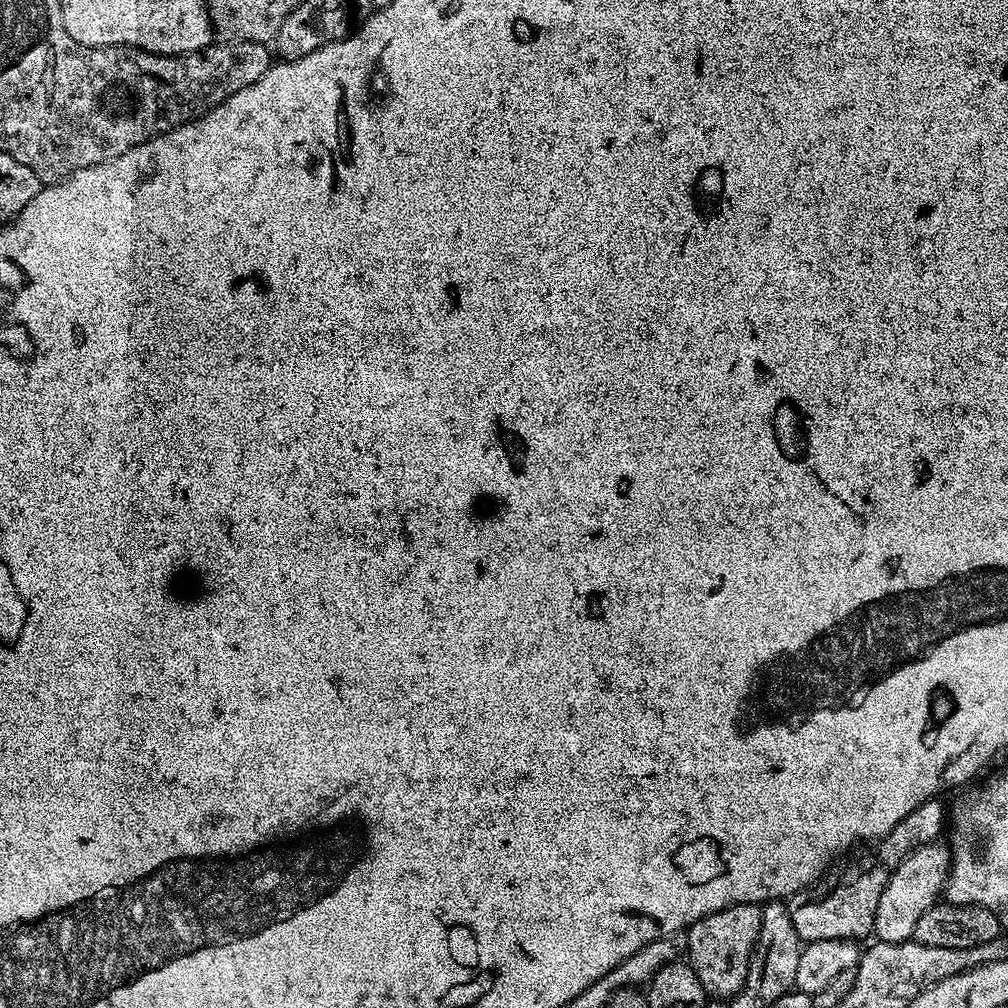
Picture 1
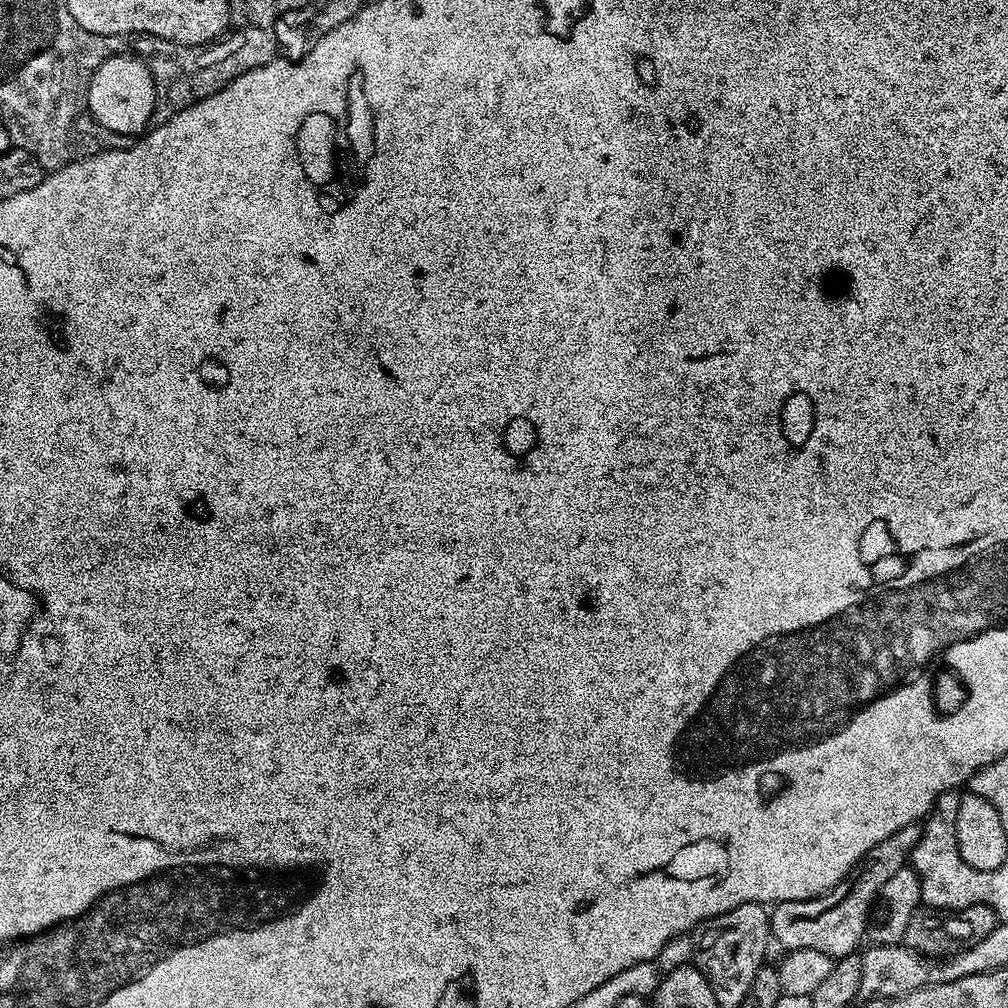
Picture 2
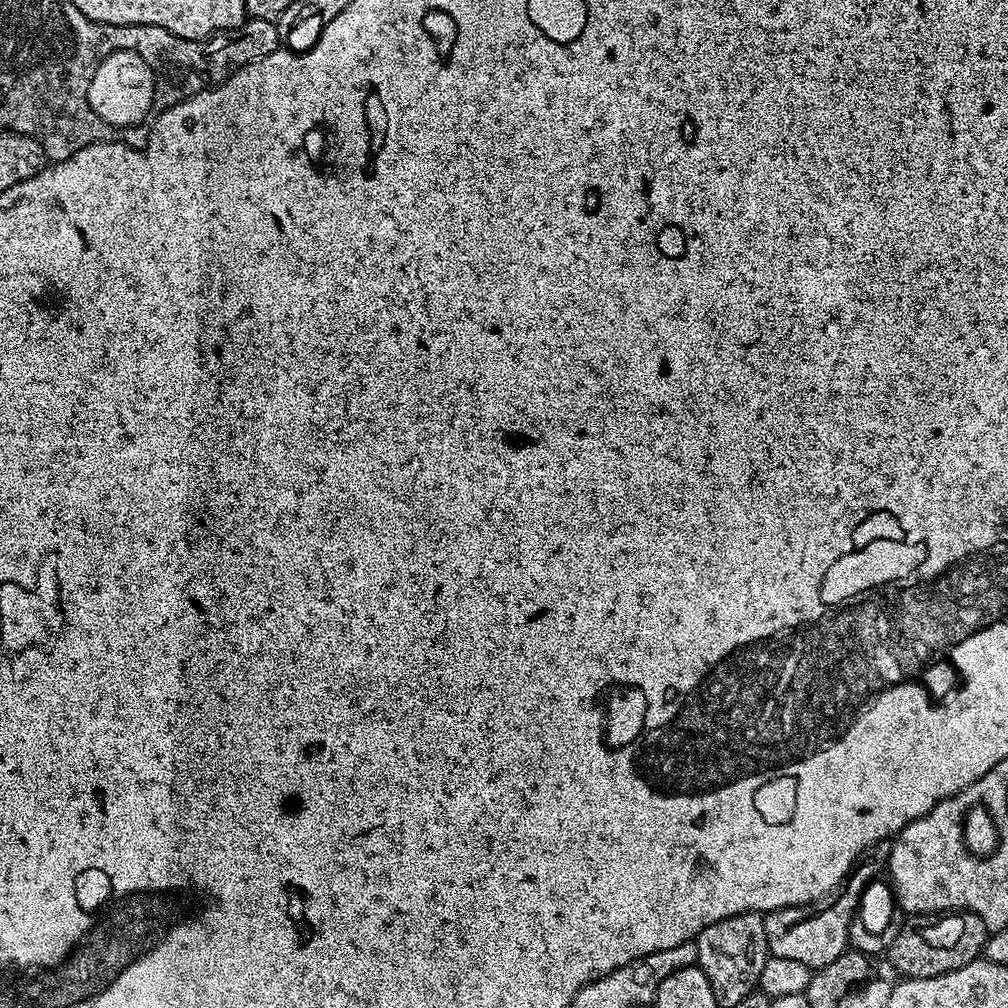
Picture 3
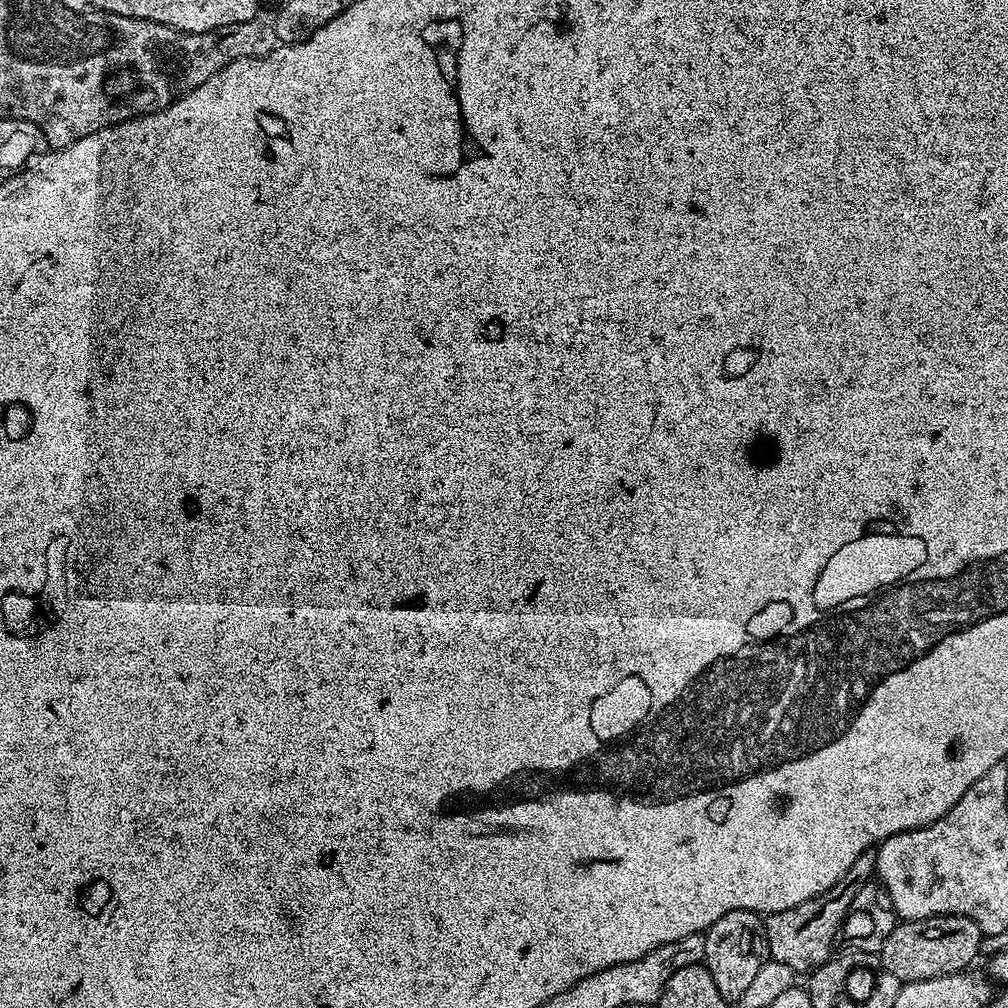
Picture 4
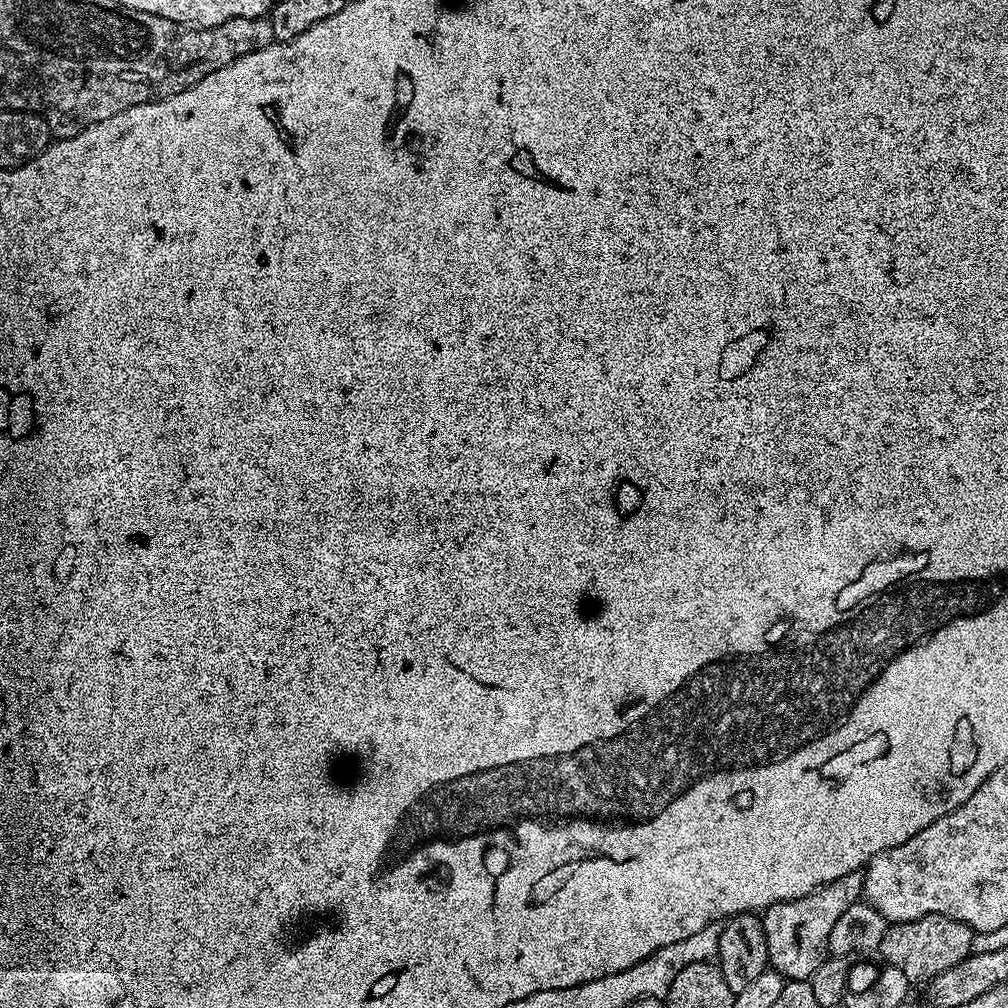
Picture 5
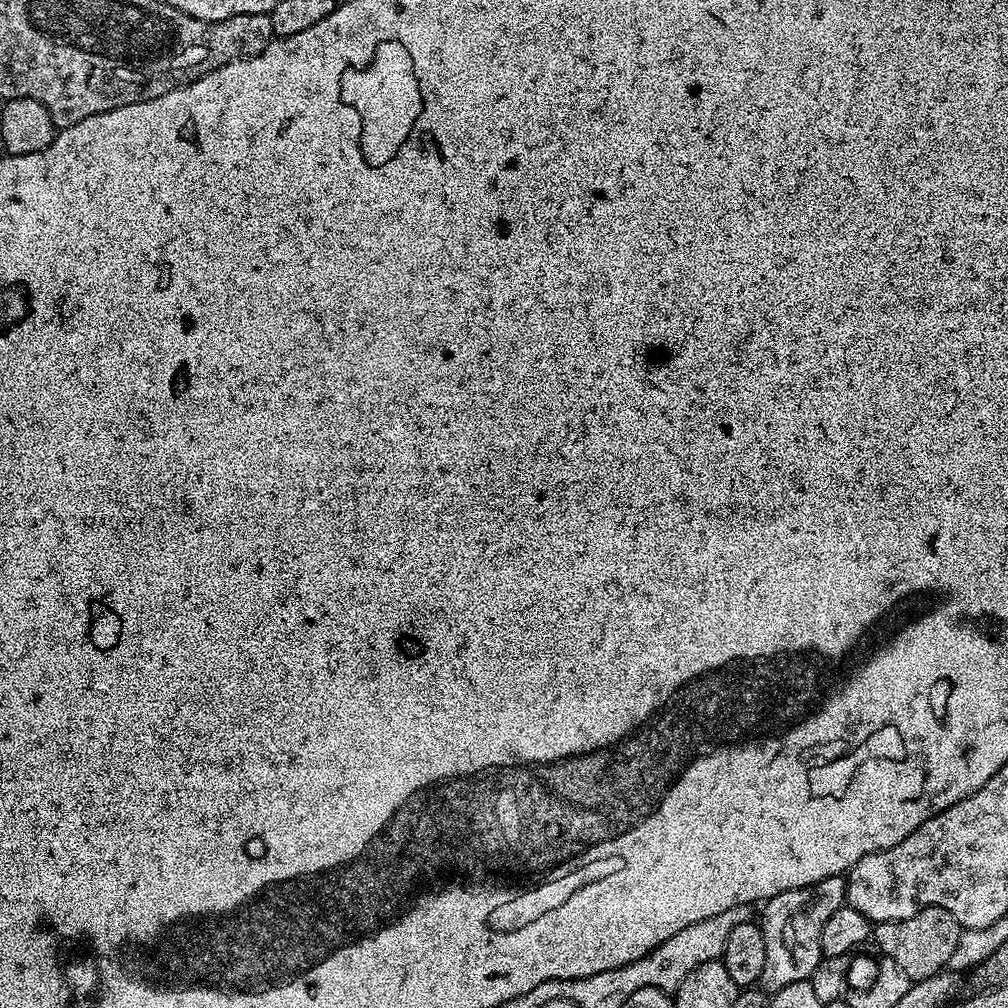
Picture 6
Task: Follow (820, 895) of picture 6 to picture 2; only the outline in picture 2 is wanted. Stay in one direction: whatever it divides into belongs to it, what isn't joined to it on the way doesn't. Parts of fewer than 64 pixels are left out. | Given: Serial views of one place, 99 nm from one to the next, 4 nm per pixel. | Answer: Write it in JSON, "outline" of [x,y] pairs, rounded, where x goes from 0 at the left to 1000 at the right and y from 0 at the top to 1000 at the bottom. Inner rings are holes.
{"outline":[[[912,816],[895,819],[887,827],[871,839],[867,839],[863,844],[845,860],[841,870],[835,875],[831,875],[822,885],[816,885],[814,889],[810,889],[807,893],[776,893],[765,902],[766,910],[766,933],[774,936],[778,942],[787,944],[788,942],[813,942],[815,946],[826,950],[846,947],[854,939],[853,932],[859,929],[863,921],[863,910],[865,896],[878,884],[877,880],[888,871],[893,865],[893,860],[898,860],[899,850],[907,843],[907,839],[913,833],[915,821]]]}

